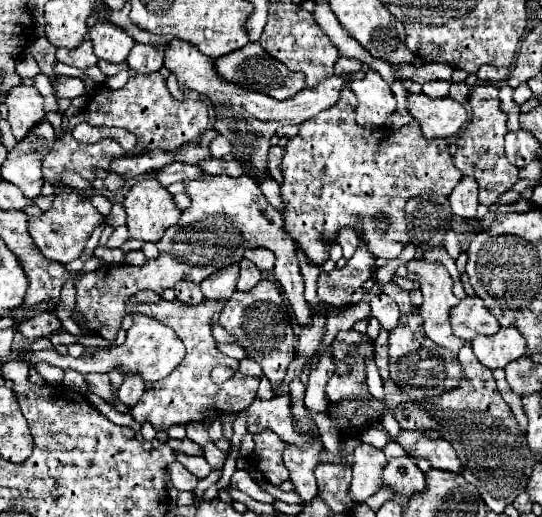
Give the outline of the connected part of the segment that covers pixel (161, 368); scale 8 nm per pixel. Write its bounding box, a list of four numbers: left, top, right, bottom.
[20,314,184,382]

